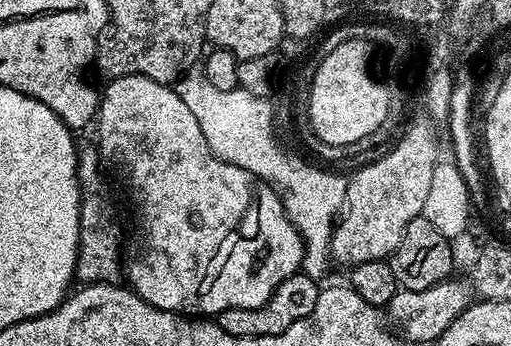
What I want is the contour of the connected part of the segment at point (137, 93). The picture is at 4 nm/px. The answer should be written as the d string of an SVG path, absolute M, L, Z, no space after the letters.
M130 73L124 77L112 77L106 82L107 86L102 86L101 96L99 99L99 112L97 114L97 126L99 125L99 141L97 140L97 148L99 156L104 162L107 161L113 168L119 172L121 180L127 184L127 193L131 196L131 201L135 204L135 242L128 244L125 249L125 281L126 284L134 291L141 299L145 299L145 303L149 303L158 309L164 309L170 313L182 313L184 315L214 315L225 311L229 307L261 307L271 296L273 291L277 291L277 287L281 287L281 283L285 283L285 279L289 279L293 274L300 272L303 264L303 237L297 231L297 227L289 219L289 215L285 211L285 207L281 203L281 199L276 195L275 190L267 185L259 177L254 177L249 171L245 171L241 167L237 167L233 163L225 163L219 157L216 157L215 152L209 147L209 143L205 139L205 134L201 131L200 125L197 123L197 118L193 116L193 111L189 111L189 107L185 107L185 103L181 103L181 95L172 88L171 85L162 85L148 77L142 77L140 73Z

